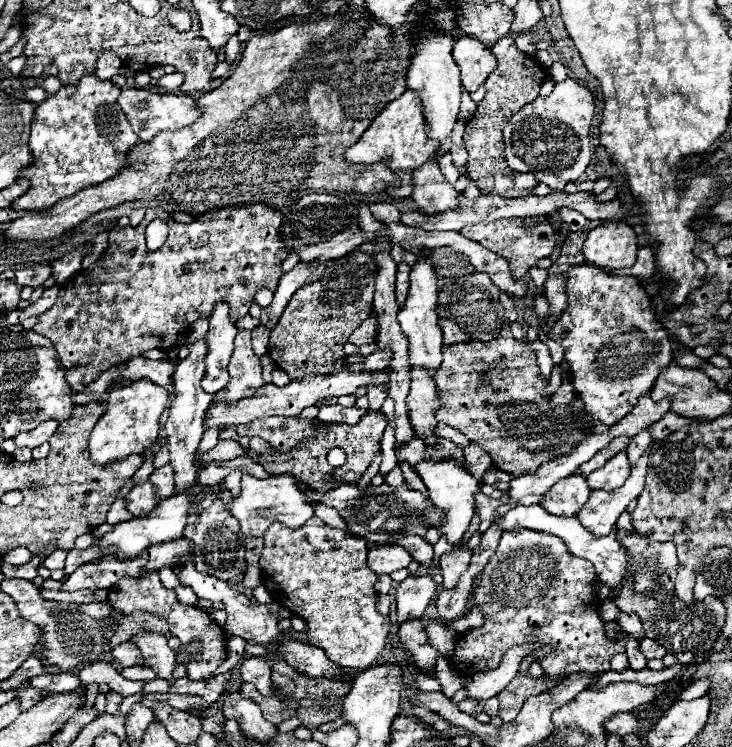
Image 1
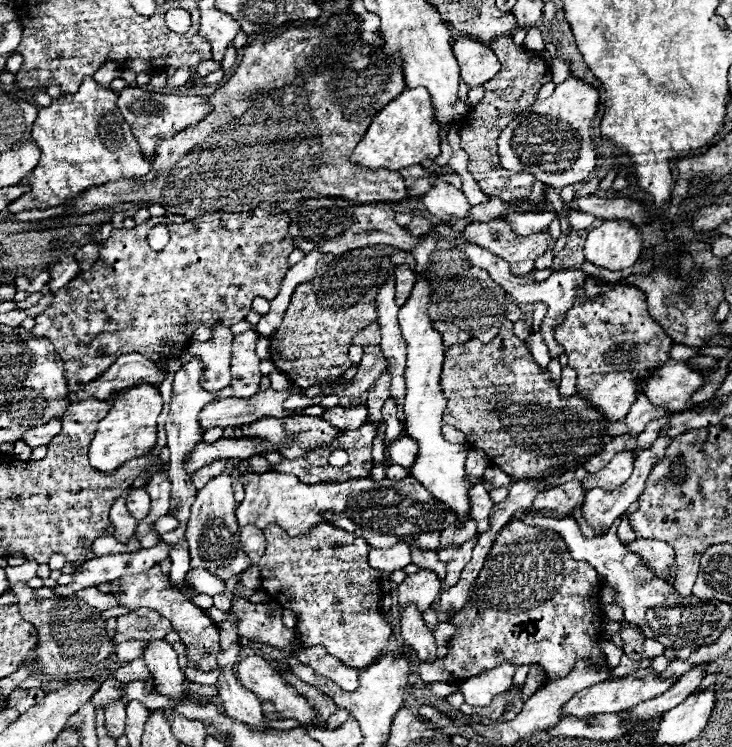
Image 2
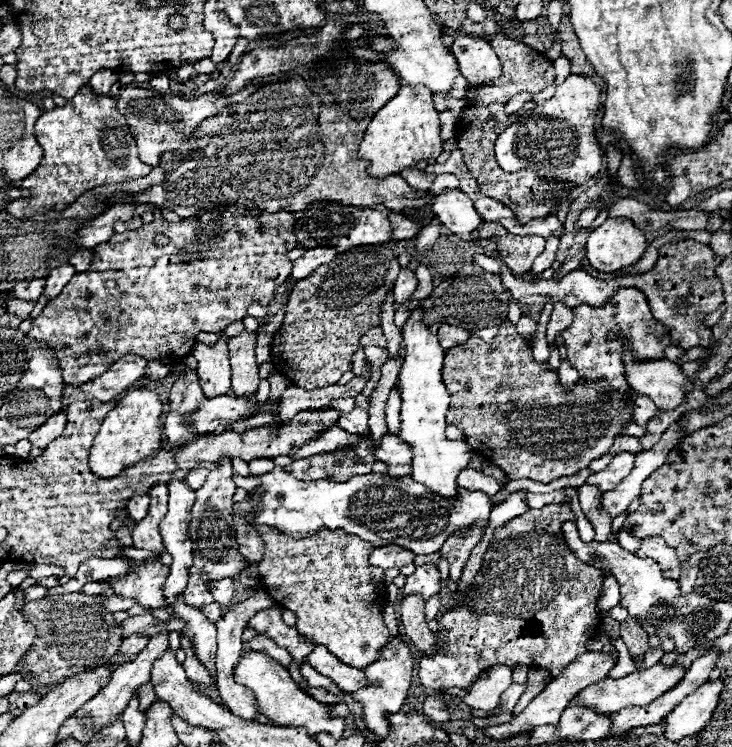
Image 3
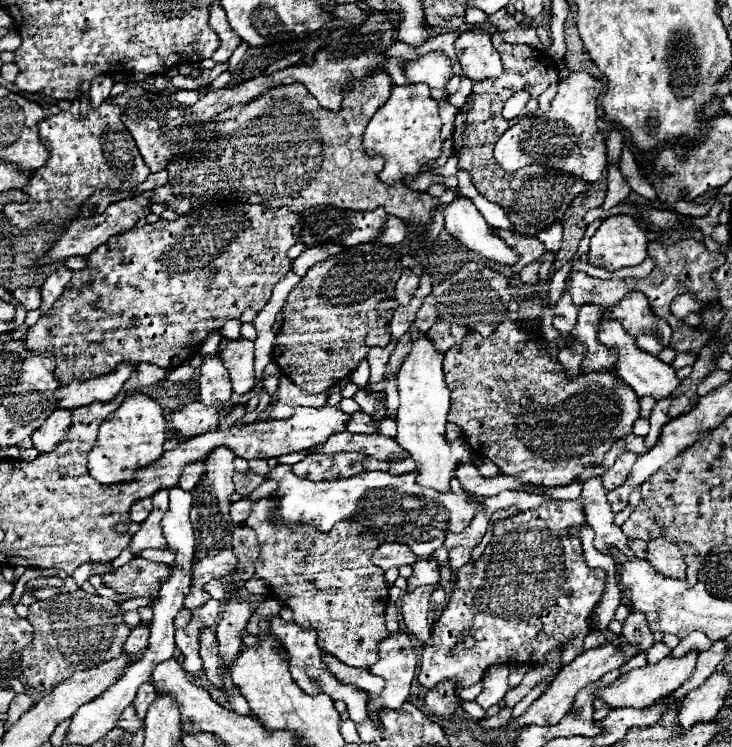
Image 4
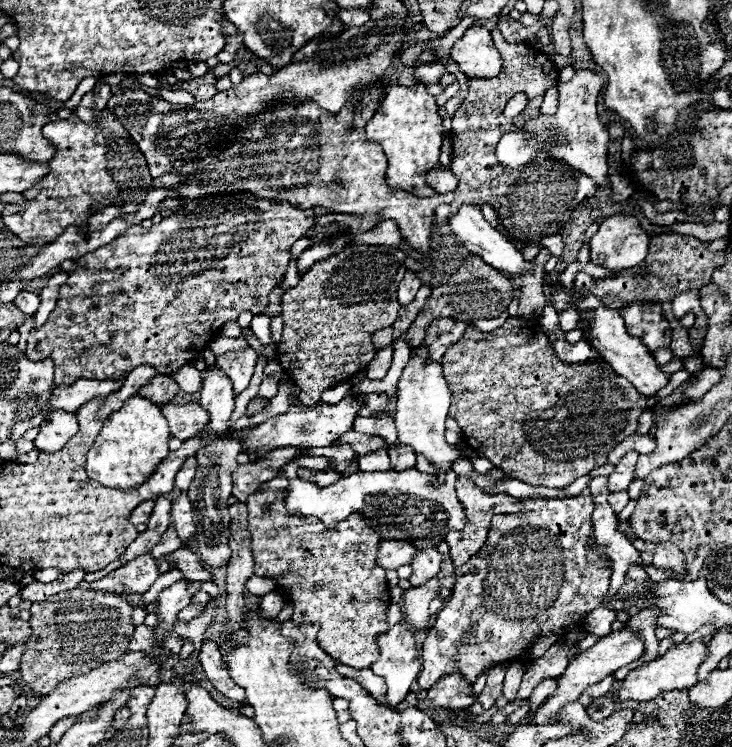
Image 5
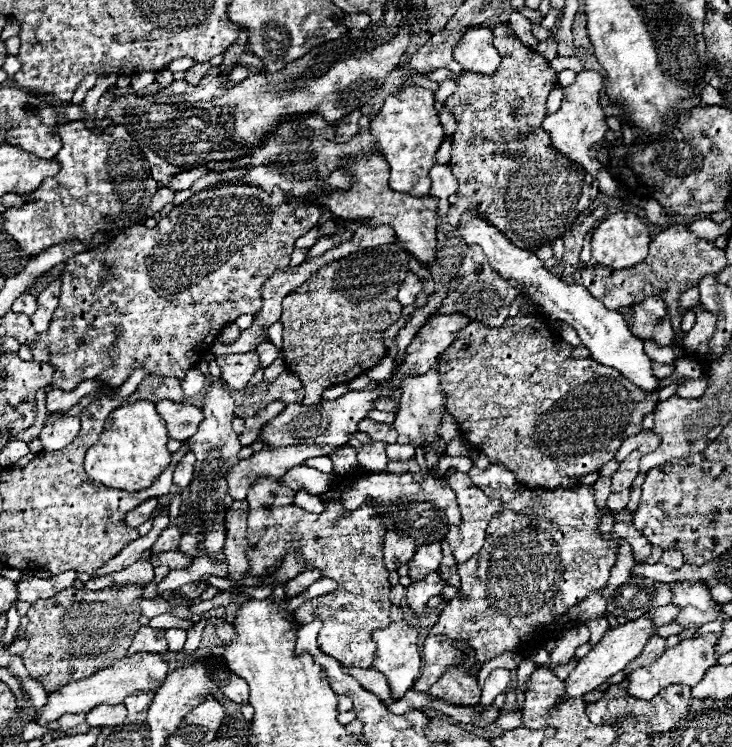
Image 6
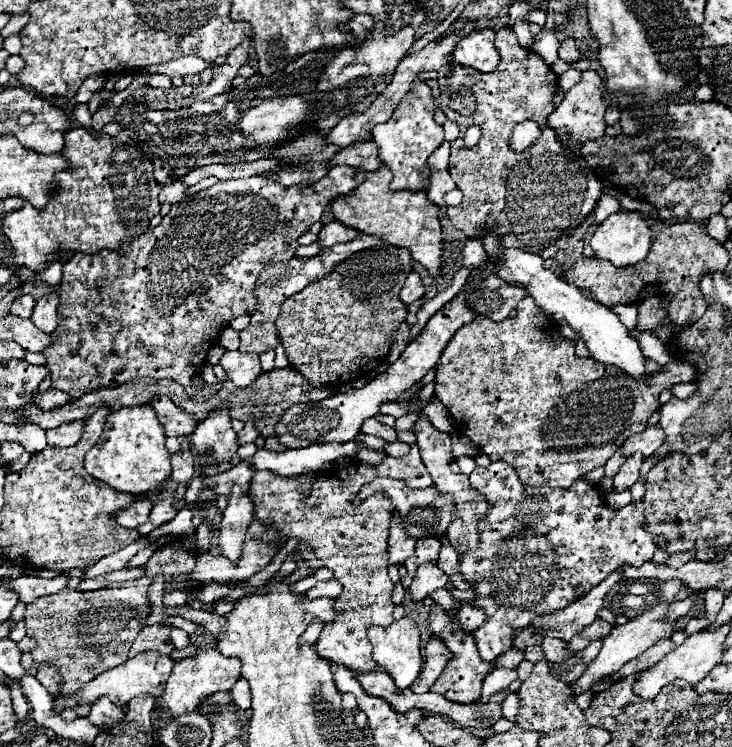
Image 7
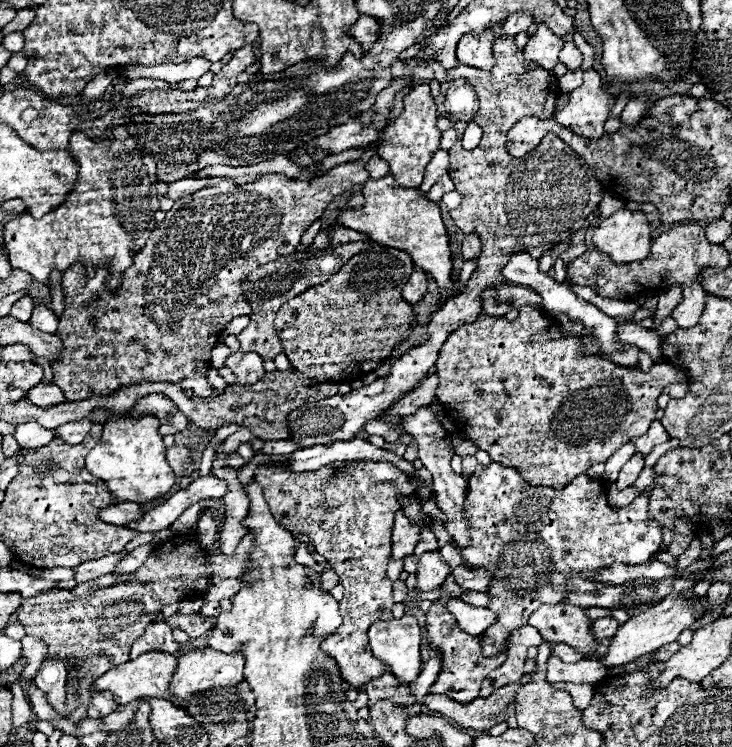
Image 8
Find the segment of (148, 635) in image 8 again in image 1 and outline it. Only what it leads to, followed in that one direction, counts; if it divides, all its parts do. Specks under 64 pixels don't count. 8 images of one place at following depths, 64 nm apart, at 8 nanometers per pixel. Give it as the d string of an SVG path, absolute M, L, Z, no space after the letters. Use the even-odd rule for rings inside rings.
M124 642L120 646L116 646L112 650L116 662L120 662L122 666L136 666L136 664L142 664L142 654L138 650L138 646L134 642Z

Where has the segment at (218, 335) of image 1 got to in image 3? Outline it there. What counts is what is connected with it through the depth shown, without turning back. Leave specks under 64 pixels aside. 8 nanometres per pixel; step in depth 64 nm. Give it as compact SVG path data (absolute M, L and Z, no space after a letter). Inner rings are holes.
M220 334L216 346L196 342L192 356L198 360L198 382L206 398L224 396L230 392L230 366L228 366L228 336Z

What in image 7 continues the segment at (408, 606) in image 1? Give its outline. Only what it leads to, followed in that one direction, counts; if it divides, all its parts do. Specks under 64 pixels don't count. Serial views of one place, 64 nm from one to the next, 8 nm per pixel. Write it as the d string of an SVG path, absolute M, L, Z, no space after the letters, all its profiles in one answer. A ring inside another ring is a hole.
M420 538L418 544L416 544L416 552L412 558L408 558L408 562L404 562L408 574L416 574L416 568L422 564L422 562L432 562L432 560L438 560L438 552L440 552L440 540L438 538Z

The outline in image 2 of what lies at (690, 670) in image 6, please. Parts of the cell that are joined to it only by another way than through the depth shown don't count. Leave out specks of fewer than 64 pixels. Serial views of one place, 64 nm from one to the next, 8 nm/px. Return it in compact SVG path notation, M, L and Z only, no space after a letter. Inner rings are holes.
M654 672L654 674L648 674L644 678L634 678L634 676L626 676L626 678L608 678L604 682L598 682L594 684L592 688L584 688L580 694L576 694L568 706L562 708L562 714L568 714L568 716L576 716L580 720L586 720L588 716L594 716L594 714L610 714L610 712L622 712L622 710L630 710L632 706L640 704L640 702L646 702L646 700L652 700L660 694L664 694L664 690L668 690L672 684L676 684L680 676L672 676L672 678L662 678L660 672Z

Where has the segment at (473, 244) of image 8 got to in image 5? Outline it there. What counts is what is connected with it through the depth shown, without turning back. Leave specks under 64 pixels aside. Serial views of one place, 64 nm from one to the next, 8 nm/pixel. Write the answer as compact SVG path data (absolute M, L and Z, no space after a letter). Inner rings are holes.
M470 254L470 256L466 256L464 266L458 268L458 272L452 276L452 280L446 286L438 286L432 290L430 298L426 300L424 308L420 310L418 318L414 320L414 324L408 330L410 346L416 348L422 342L424 330L428 328L428 324L440 316L464 320L470 326L478 326L482 332L492 332L494 328L498 328L506 322L508 304L510 304L512 296L514 296L514 288L512 288L510 280L504 278L504 274L500 274L492 266L488 266L478 254Z

